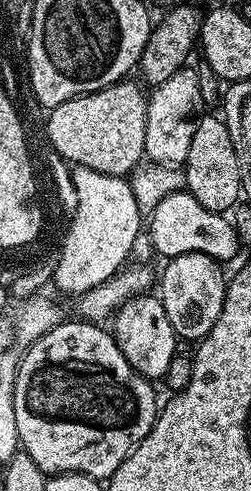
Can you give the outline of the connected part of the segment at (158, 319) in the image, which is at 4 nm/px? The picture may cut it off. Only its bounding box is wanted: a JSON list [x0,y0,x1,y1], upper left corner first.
[111,293,179,380]

